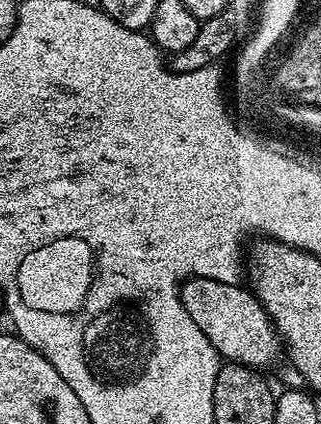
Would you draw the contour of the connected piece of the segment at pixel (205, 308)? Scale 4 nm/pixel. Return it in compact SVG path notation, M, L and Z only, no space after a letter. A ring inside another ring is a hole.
M191 277L181 282L181 302L191 315L197 331L215 347L217 356L234 365L249 365L264 370L277 356L282 356L281 334L259 299L244 284L219 283L206 277Z

